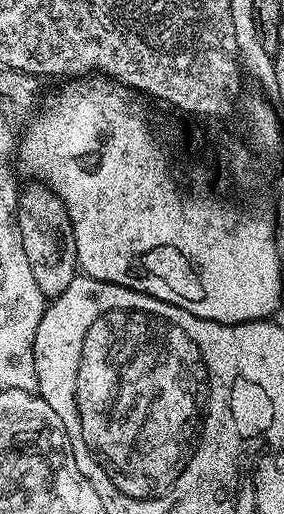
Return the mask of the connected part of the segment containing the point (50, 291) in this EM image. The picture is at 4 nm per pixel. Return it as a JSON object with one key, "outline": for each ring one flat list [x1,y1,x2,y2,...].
{"outline":[[30,182,18,194,18,229,24,242,28,267,36,277,36,286,48,298,64,294,74,277,80,272,80,257,72,222,64,202,53,190,41,182]]}

